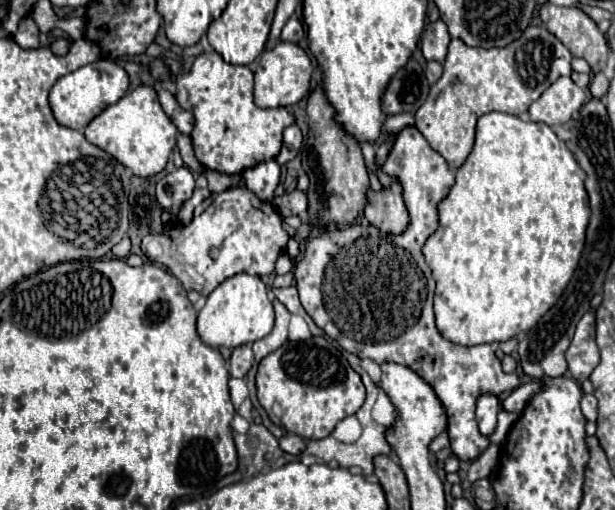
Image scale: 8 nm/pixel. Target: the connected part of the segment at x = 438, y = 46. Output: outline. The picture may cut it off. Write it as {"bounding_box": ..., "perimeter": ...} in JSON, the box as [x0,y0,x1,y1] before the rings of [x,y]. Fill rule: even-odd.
{"bounding_box":[421,21,451,61],"perimeter":[[[435,21],[426,25],[421,37],[421,51],[425,59],[443,61],[447,55],[447,45],[451,37],[447,33],[447,25],[443,21]]]}

